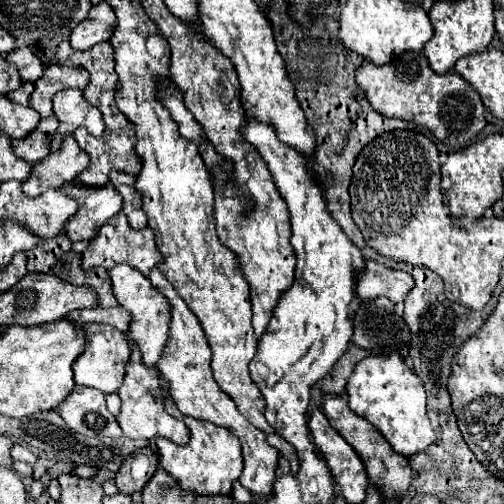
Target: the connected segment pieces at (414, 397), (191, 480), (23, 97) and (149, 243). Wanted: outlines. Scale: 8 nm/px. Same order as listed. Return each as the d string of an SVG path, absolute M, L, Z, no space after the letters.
M378 354L360 360L346 384L350 396L348 406L358 416L366 418L402 456L422 452L432 444L432 426L426 414L426 392L422 380L404 364L400 354Z
M162 388L162 392L164 392L166 410L172 416L180 418L188 426L190 442L184 446L178 446L166 438L156 438L154 450L158 454L160 466L180 482L182 490L190 490L196 494L230 494L232 482L240 478L242 466L244 466L240 442L236 440L236 436L232 436L232 432L228 432L220 426L214 426L214 424L208 424L206 420L196 420L192 416L180 414L174 400L168 396L166 388Z
M22 82L22 86L20 86L18 90L14 90L14 92L10 92L8 98L12 98L14 102L20 102L20 104L28 104L30 94L32 94L32 88L34 88L34 84L30 84L30 82Z
M120 212L112 220L108 220L108 224L104 224L100 228L98 236L90 240L88 248L82 254L82 264L80 266L82 266L84 272L88 272L92 268L98 268L98 266L110 270L110 268L114 268L116 264L122 264L122 262L130 264L132 268L136 268L144 276L148 276L148 272L162 262L162 256L160 256L160 252L156 248L156 236L154 236L154 232L150 228L144 228L140 232L132 230L128 226L128 220L126 220L124 212Z

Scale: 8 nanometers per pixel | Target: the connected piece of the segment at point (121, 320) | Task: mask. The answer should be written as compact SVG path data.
M116 306L116 308L90 308L90 310L80 310L78 312L78 322L80 324L88 324L88 322L104 322L110 324L114 328L118 328L120 332L128 332L128 322L130 322L130 314Z

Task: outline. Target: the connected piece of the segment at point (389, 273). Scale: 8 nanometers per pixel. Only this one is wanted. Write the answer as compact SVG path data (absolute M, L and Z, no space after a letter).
M368 262L364 274L358 280L358 296L362 300L376 300L380 296L388 296L392 304L404 302L406 294L414 288L414 280L406 272L390 270L378 262Z

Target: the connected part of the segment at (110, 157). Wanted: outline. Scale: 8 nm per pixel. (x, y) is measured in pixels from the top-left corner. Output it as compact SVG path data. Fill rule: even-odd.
M128 123L120 134L106 132L102 138L90 136L84 128L74 132L74 138L82 152L90 156L88 168L80 172L74 182L82 182L86 186L102 186L106 184L106 176L112 170L138 174L140 172L140 158L134 154L134 125Z

